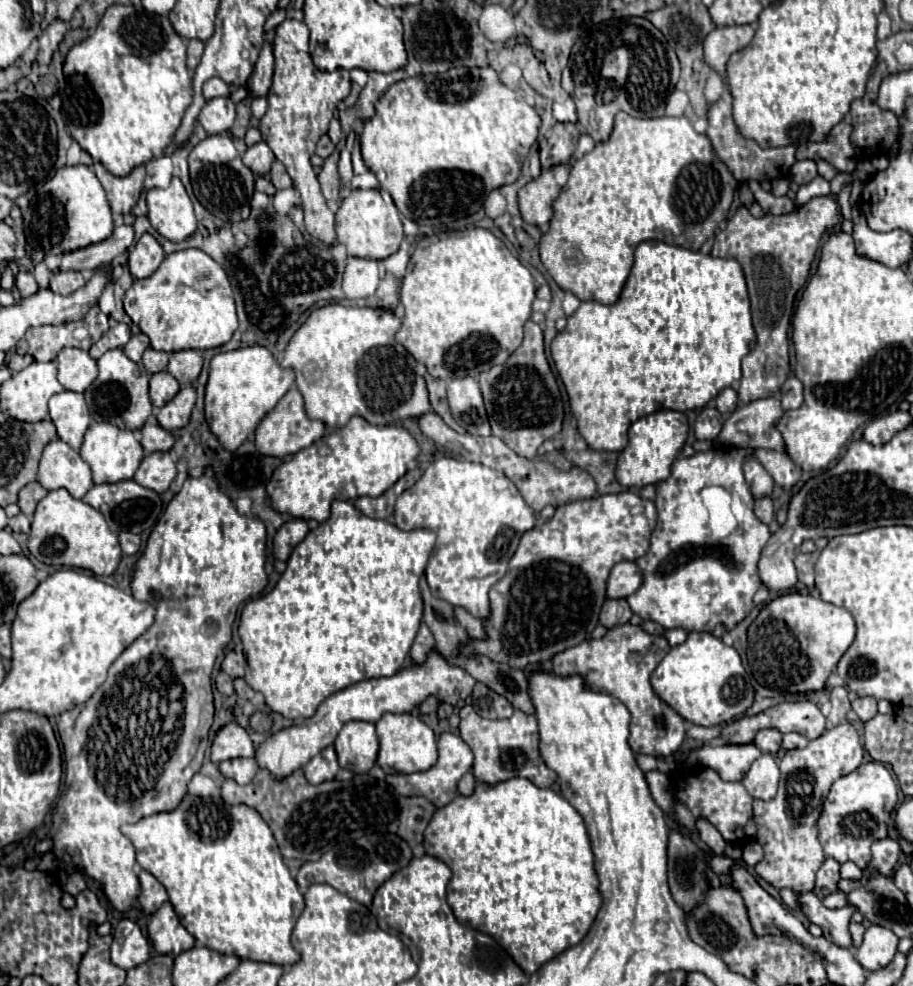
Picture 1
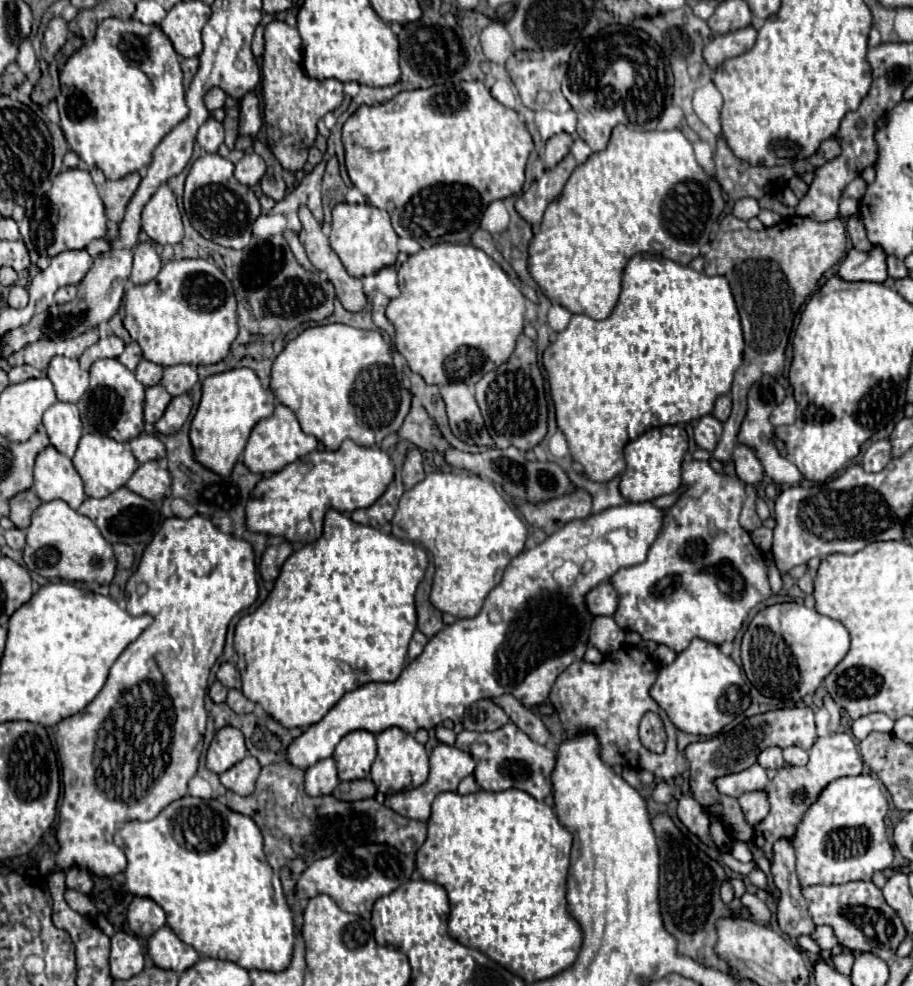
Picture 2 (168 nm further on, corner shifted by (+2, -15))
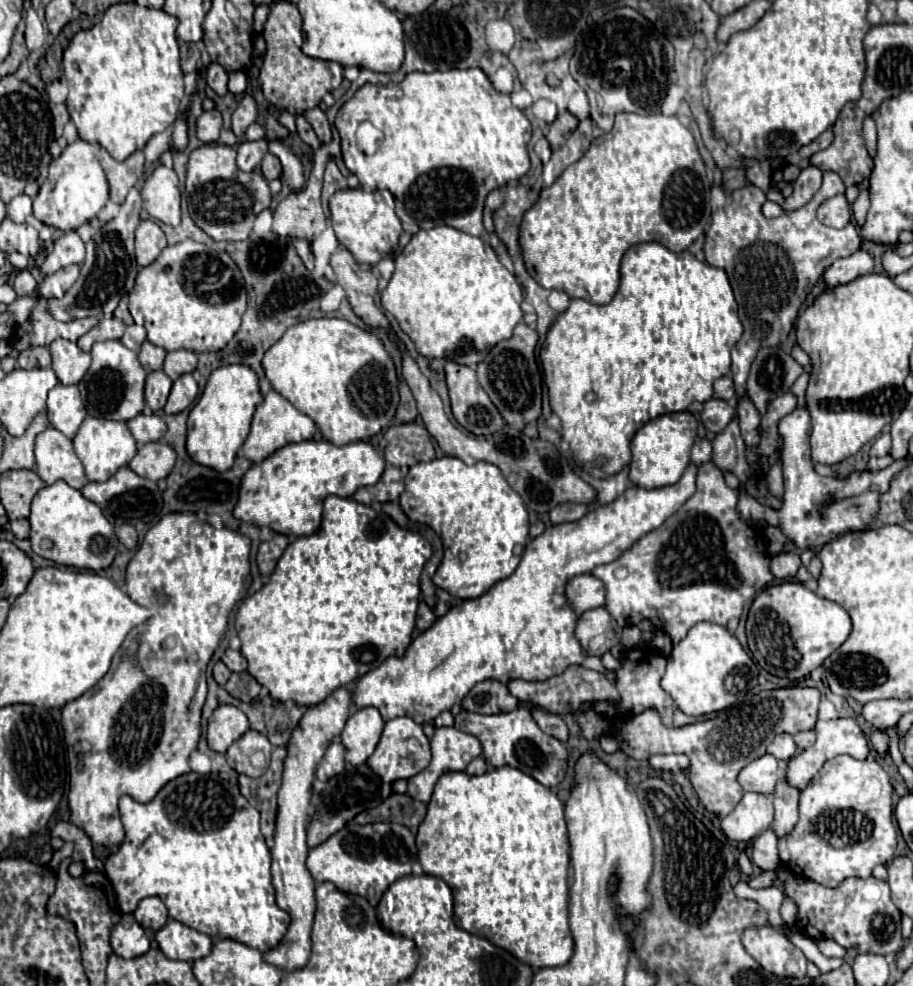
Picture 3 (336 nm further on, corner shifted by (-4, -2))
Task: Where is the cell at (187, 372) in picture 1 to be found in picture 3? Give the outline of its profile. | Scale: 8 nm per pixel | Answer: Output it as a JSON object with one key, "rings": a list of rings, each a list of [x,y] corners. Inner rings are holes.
{"rings":[[[179,349],[179,351],[171,351],[167,353],[165,357],[165,363],[163,363],[163,371],[169,375],[169,379],[177,379],[185,373],[191,373],[195,371],[197,367],[197,355],[193,351],[187,351],[187,349]]]}

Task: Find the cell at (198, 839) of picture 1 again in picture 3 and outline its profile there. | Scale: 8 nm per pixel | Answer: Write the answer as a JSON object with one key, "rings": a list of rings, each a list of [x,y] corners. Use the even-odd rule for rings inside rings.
{"rings":[[[189,771],[185,775],[179,775],[177,779],[169,781],[149,803],[139,803],[135,799],[131,799],[129,795],[123,795],[119,799],[119,811],[121,811],[121,823],[125,827],[125,839],[123,843],[119,845],[117,853],[109,855],[105,859],[105,873],[113,885],[113,891],[117,895],[117,903],[121,907],[123,913],[133,913],[137,903],[145,897],[159,897],[169,915],[175,919],[175,921],[181,921],[183,925],[199,931],[199,933],[205,933],[213,939],[217,937],[227,937],[227,939],[235,939],[239,943],[245,943],[253,949],[259,949],[259,951],[269,951],[273,949],[281,939],[283,935],[287,933],[287,925],[289,925],[289,915],[277,907],[275,903],[275,889],[273,889],[273,883],[271,883],[271,853],[269,853],[269,847],[265,843],[265,837],[261,835],[261,829],[259,829],[259,811],[239,793],[239,787],[227,779],[221,779],[219,773],[209,773],[209,775],[201,775],[201,773],[195,773],[195,771]]]}

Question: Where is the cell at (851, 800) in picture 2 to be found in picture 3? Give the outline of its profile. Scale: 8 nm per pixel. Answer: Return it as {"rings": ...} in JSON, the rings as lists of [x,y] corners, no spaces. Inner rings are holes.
{"rings":[[[839,755],[835,759],[829,759],[823,767],[821,767],[821,773],[817,773],[809,783],[807,787],[801,791],[801,799],[799,799],[799,821],[797,821],[797,827],[785,835],[785,837],[779,837],[779,859],[781,859],[781,865],[791,871],[793,875],[801,875],[801,877],[807,877],[807,879],[813,879],[815,883],[821,883],[825,887],[837,887],[841,881],[849,879],[849,877],[871,877],[871,871],[875,865],[881,865],[881,863],[889,863],[895,855],[895,847],[897,847],[897,831],[893,827],[893,801],[891,801],[891,795],[893,795],[893,787],[891,787],[891,781],[889,781],[889,775],[887,771],[873,759],[853,759],[849,755]]]}

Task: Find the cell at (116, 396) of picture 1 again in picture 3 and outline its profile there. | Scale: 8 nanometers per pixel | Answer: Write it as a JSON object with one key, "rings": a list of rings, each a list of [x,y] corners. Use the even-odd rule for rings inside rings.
{"rings":[[[101,341],[93,345],[91,357],[93,357],[91,367],[77,385],[81,391],[81,399],[87,407],[87,413],[93,417],[115,421],[129,421],[137,417],[145,407],[143,385],[147,377],[137,359],[137,353],[127,349],[121,341]]]}

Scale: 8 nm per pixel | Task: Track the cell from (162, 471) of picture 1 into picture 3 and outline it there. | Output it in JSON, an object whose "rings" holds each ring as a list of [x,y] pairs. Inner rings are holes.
{"rings":[[[161,441],[141,445],[137,449],[137,455],[129,463],[129,467],[137,475],[153,479],[153,481],[165,479],[171,473],[173,465],[175,465],[175,451],[171,445]]]}

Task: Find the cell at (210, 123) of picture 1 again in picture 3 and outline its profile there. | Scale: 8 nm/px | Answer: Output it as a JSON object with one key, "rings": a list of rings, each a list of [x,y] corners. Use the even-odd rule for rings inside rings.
{"rings":[[[217,109],[213,111],[205,111],[201,113],[201,117],[197,119],[197,127],[195,127],[195,135],[201,143],[215,143],[219,139],[219,131],[223,127],[221,121],[221,113]]]}

